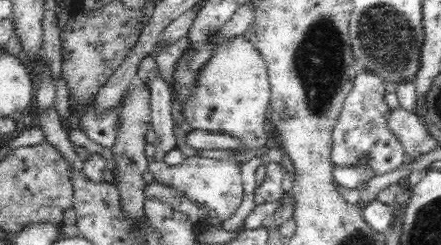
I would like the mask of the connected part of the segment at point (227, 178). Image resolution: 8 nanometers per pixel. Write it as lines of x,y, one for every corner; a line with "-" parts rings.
198,155
186,157
183,163
174,166
168,166
164,160
154,160
148,163
146,169
151,173
151,177
159,183
177,188
189,199
215,209
221,223
233,217
235,210
241,205
243,184
241,175
239,175
239,167
235,163
211,161
211,158

